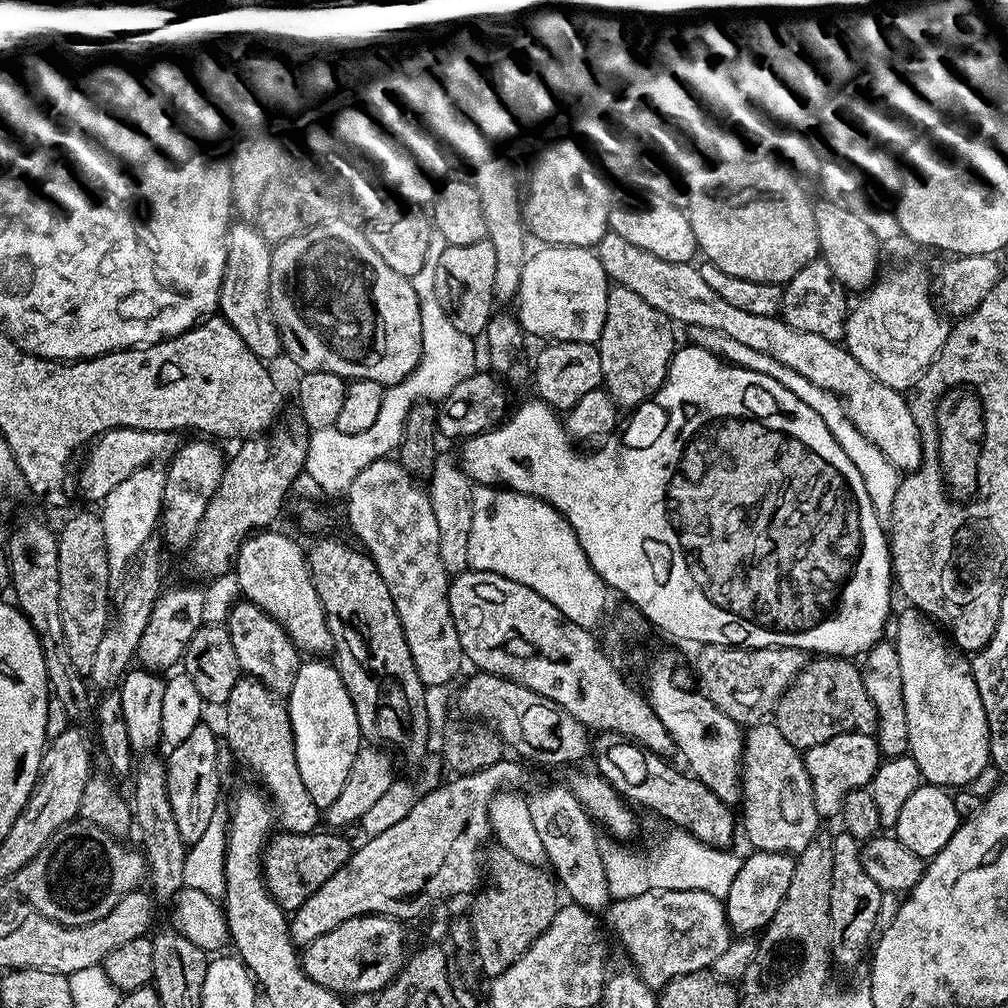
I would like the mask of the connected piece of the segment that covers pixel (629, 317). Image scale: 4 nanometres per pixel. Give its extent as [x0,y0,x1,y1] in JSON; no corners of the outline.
[598,287,677,410]

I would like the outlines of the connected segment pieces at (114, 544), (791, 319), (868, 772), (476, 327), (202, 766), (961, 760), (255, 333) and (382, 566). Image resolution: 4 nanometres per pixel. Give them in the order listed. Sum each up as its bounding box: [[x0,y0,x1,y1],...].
[[98,466,166,578],[782,258,850,342],[802,732,882,818],[434,239,496,338],[164,722,222,846],[895,606,989,790],[218,222,281,362],[348,458,446,572]]

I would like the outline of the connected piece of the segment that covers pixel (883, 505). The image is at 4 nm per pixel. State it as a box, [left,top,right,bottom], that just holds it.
[690,328,902,522]

